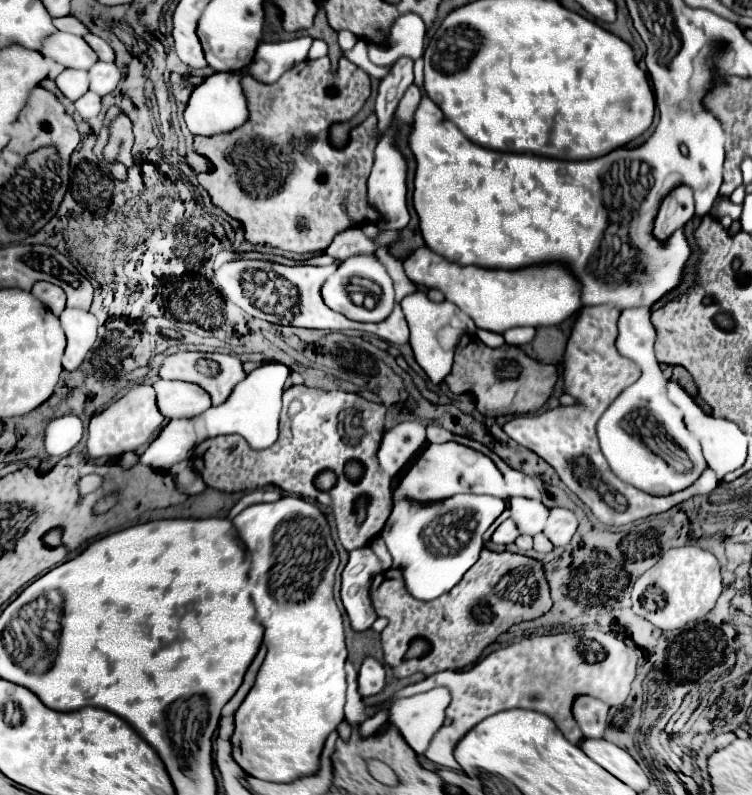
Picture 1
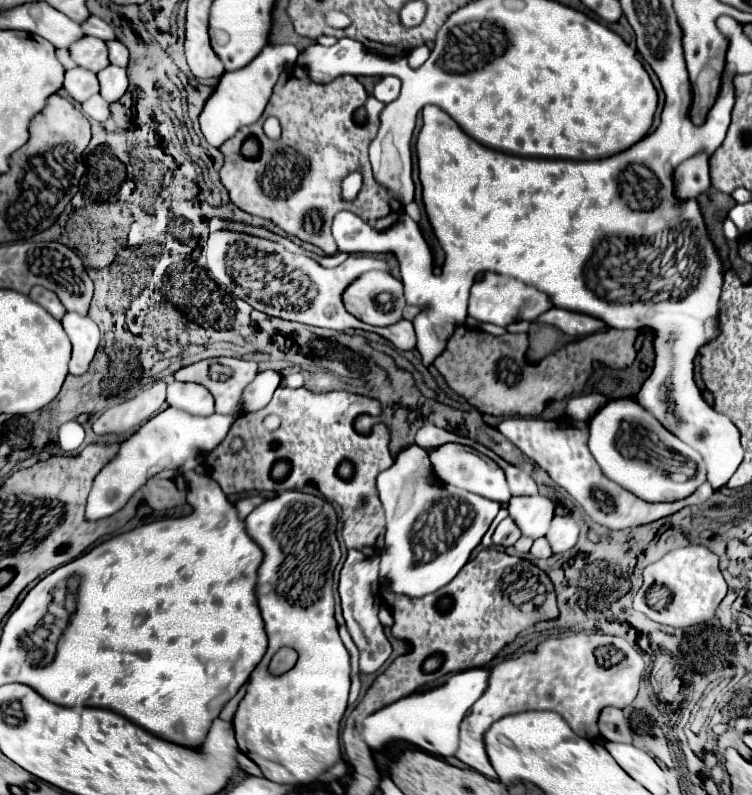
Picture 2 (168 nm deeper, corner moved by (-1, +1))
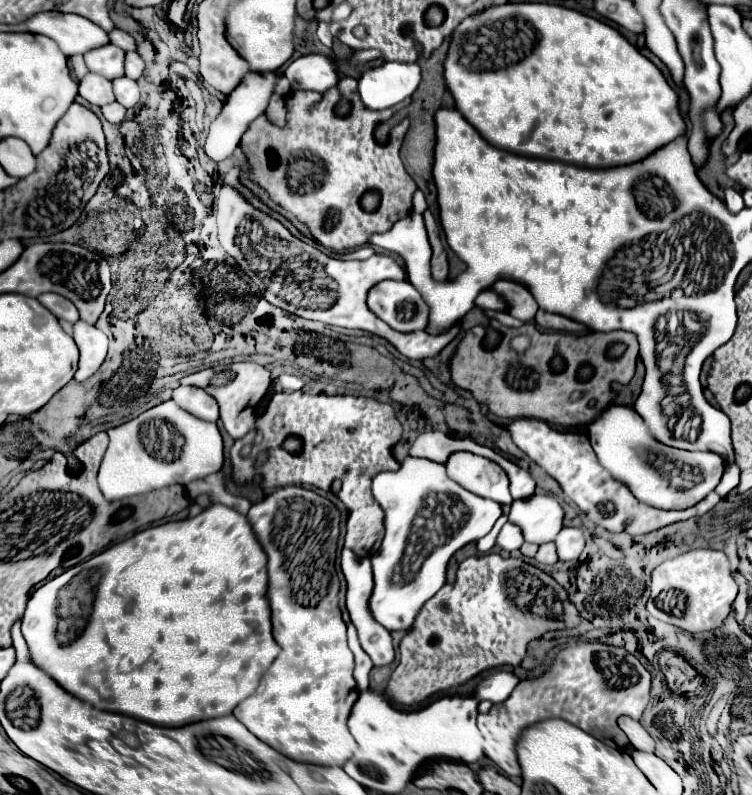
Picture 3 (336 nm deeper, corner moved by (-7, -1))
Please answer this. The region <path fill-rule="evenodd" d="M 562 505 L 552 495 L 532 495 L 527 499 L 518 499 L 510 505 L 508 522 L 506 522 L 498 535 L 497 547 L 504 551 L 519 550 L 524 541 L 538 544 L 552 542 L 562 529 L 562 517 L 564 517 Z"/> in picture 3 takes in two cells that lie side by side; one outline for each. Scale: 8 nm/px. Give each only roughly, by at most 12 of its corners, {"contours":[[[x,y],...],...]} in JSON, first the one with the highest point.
{"contours":[[[556,497],[513,501],[508,522],[541,546],[558,536],[564,514]],[[506,522],[497,547],[511,552],[524,541],[520,527]]]}

